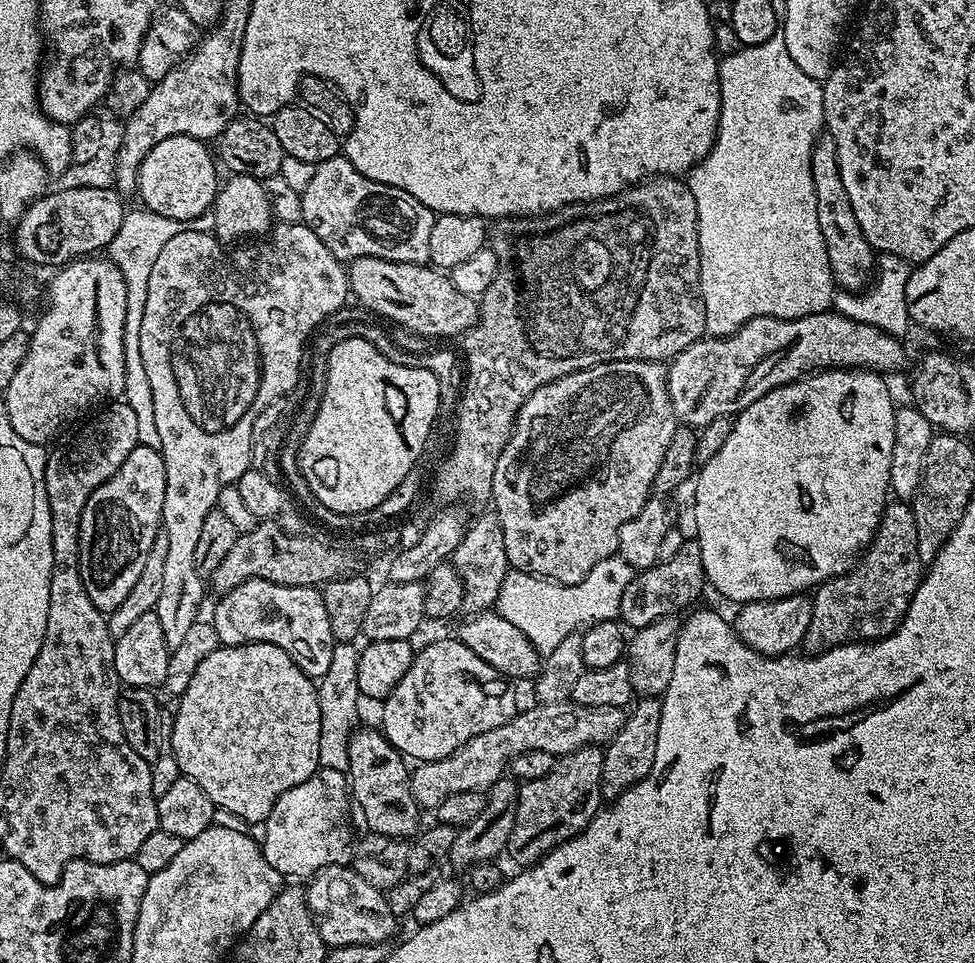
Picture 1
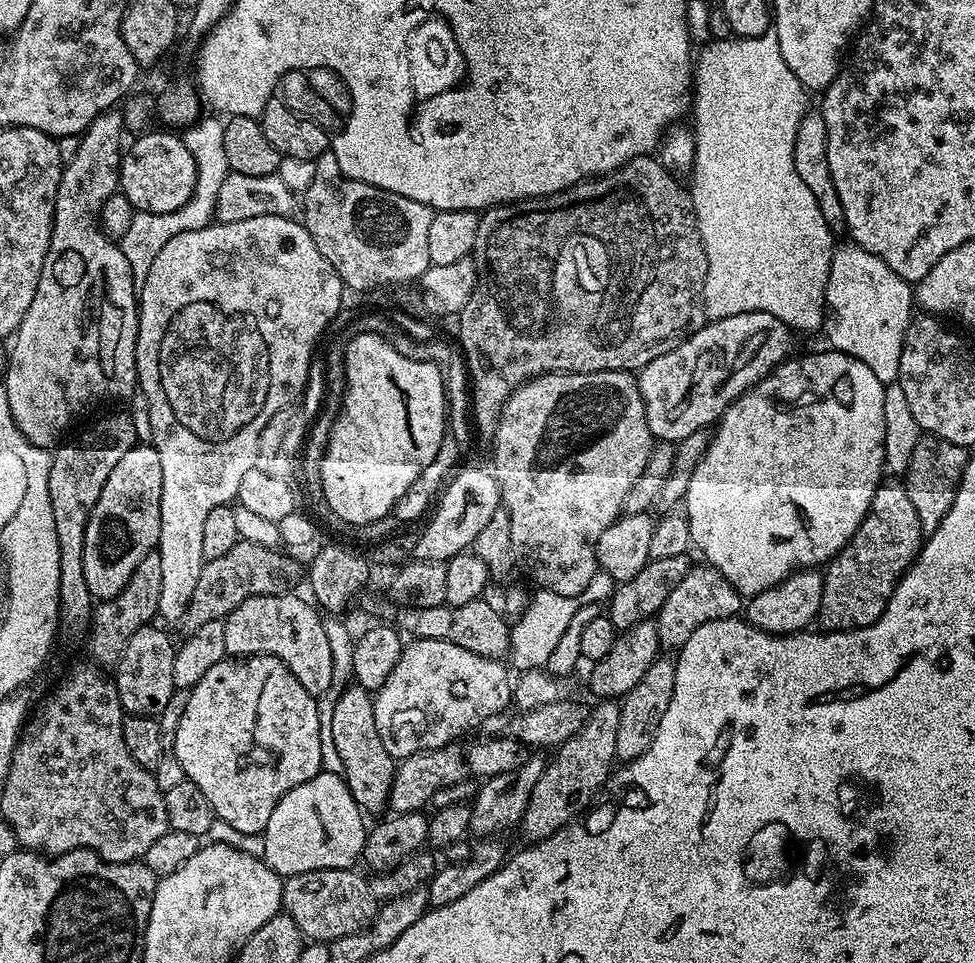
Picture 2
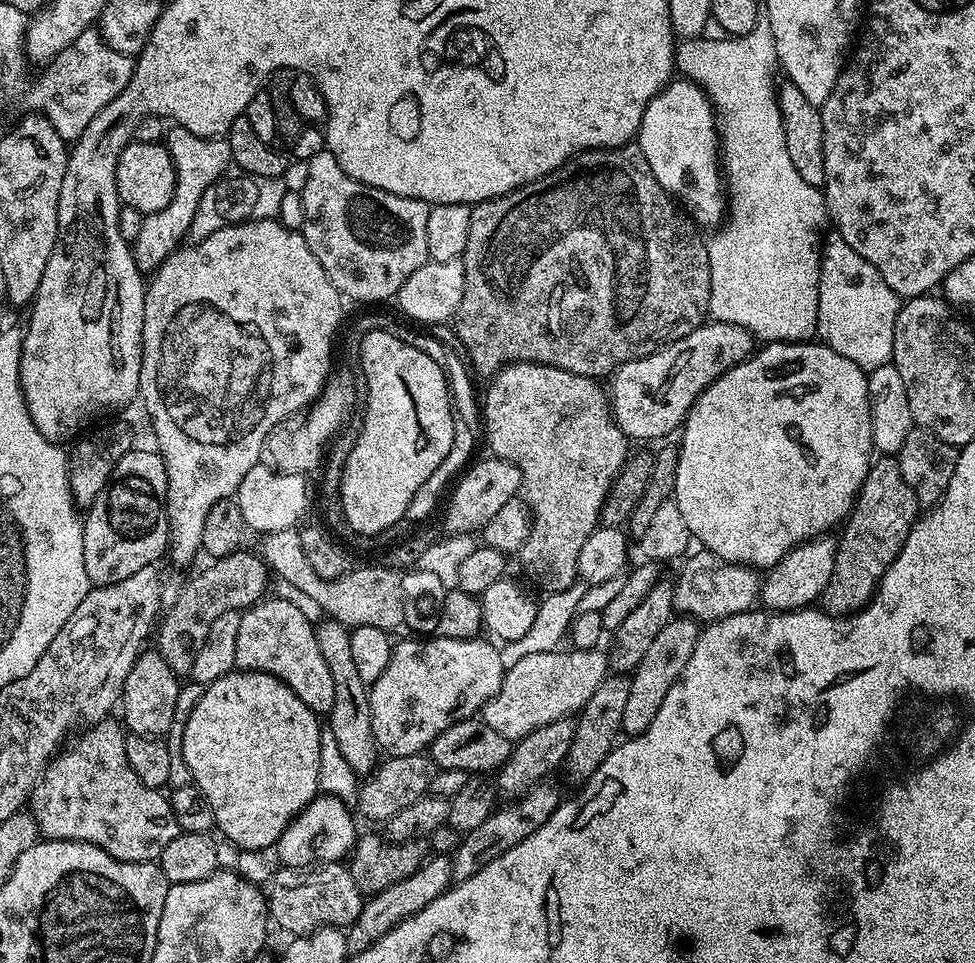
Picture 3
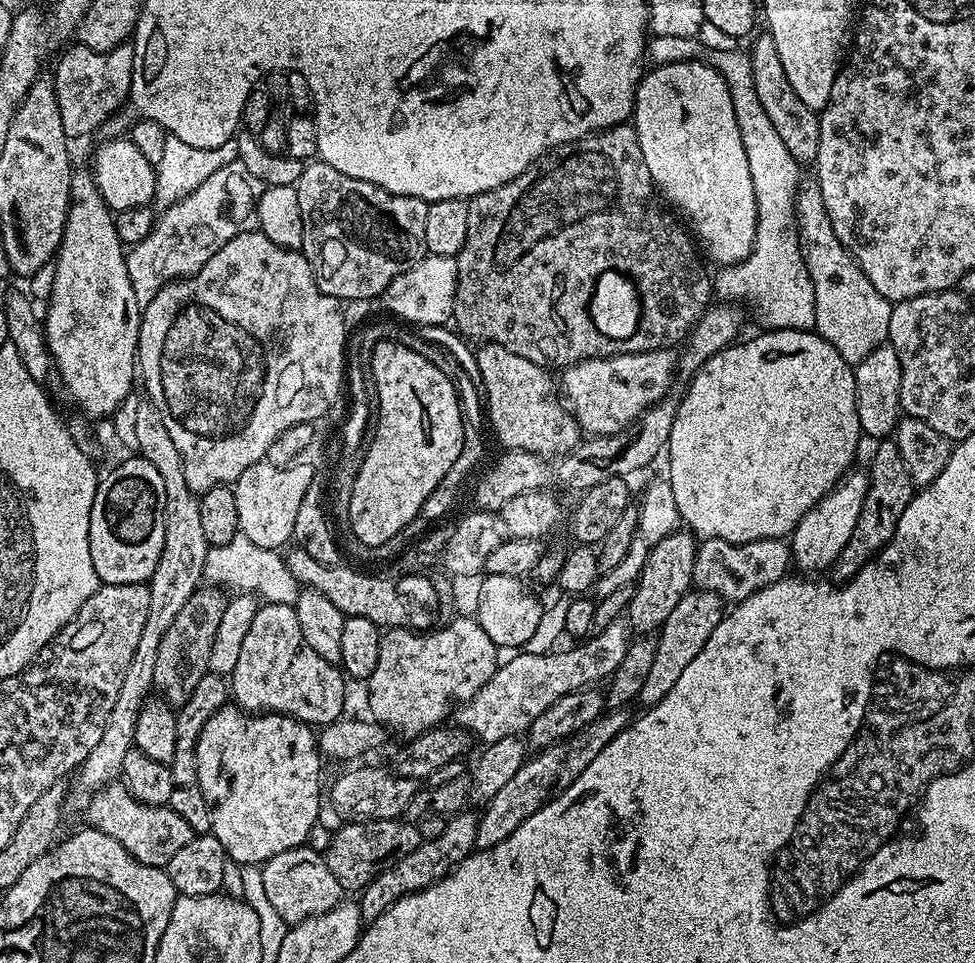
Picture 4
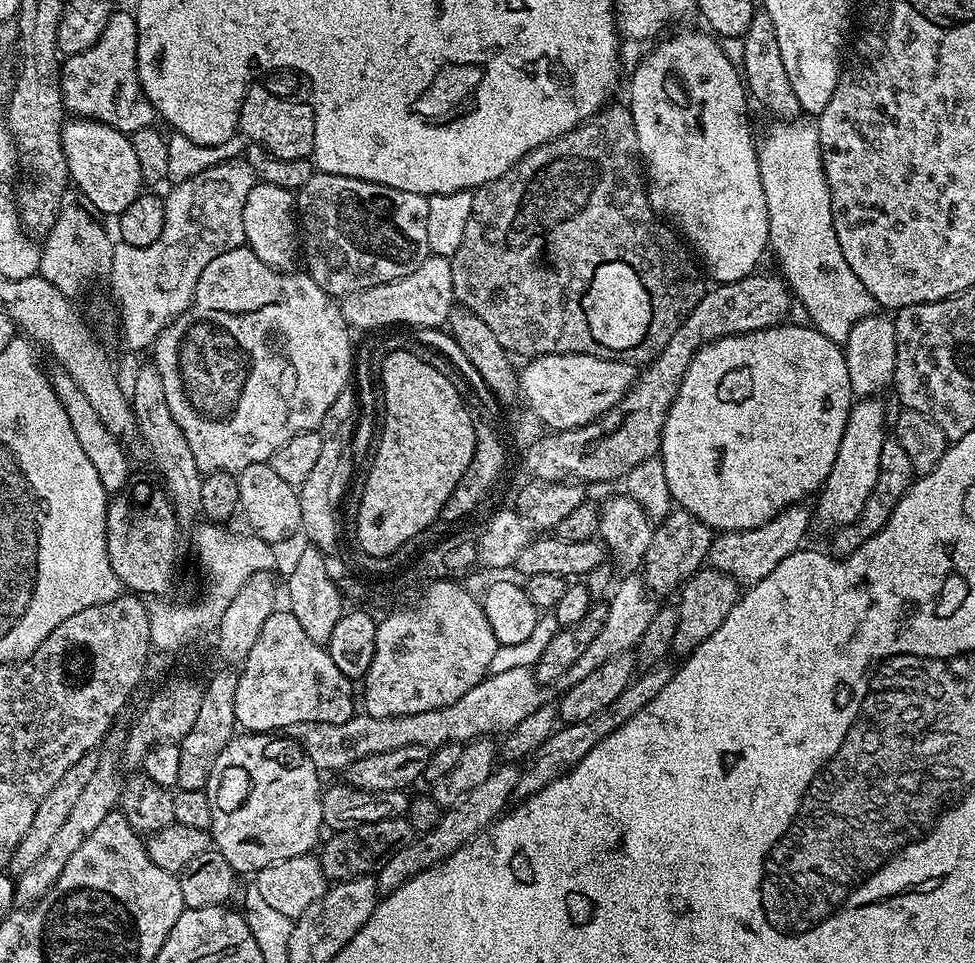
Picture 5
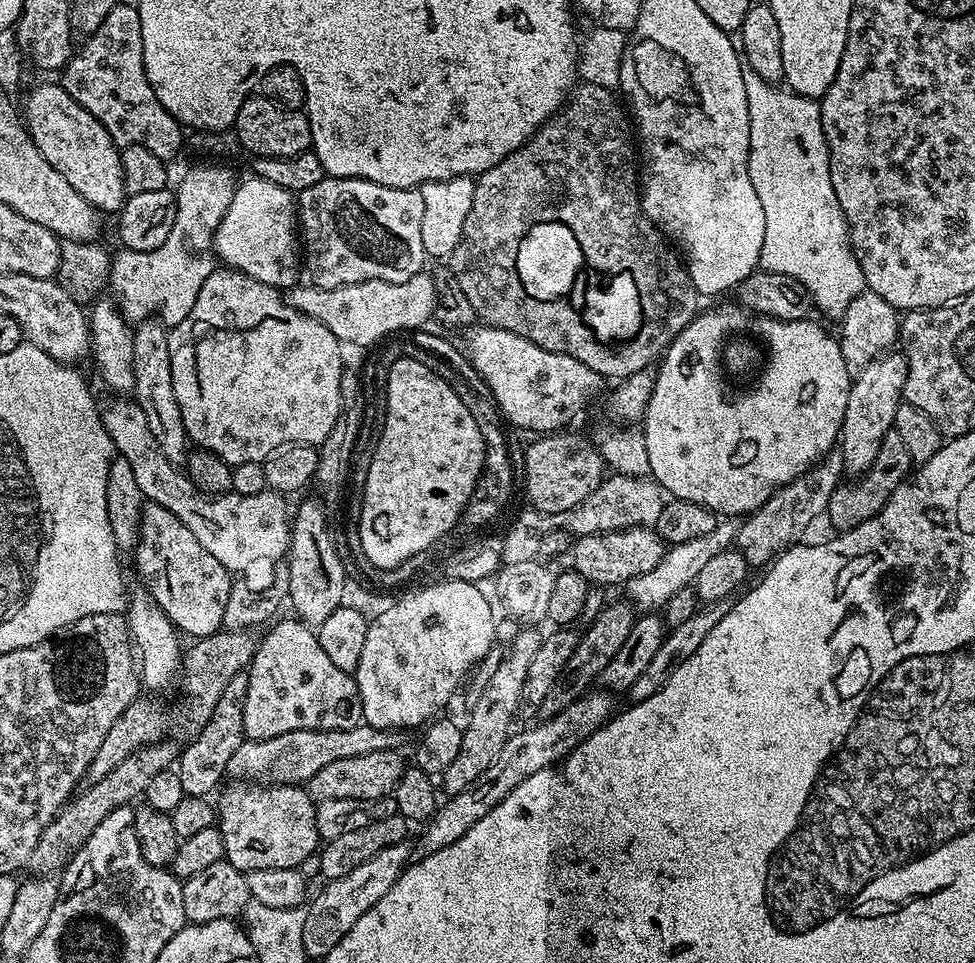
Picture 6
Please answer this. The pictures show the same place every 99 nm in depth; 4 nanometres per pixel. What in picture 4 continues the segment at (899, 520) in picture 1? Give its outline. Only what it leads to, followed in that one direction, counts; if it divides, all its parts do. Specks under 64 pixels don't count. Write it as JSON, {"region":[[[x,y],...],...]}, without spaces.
{"region":[[[885,438],[875,445],[876,453],[872,456],[872,465],[866,468],[868,473],[868,489],[862,502],[862,514],[858,514],[858,526],[854,526],[854,534],[850,534],[850,542],[846,542],[842,554],[833,562],[830,576],[833,581],[847,582],[862,570],[862,566],[881,552],[896,533],[898,518],[906,506],[910,506],[914,495],[914,485],[910,474],[906,474],[906,462],[902,462],[902,454],[898,454],[895,439]]]}

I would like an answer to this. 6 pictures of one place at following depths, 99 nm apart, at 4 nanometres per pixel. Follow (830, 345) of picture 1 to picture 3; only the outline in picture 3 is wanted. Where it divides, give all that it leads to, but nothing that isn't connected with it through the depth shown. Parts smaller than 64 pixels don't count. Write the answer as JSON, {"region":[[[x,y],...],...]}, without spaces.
{"region":[[[705,322],[690,334],[683,336],[681,340],[664,345],[659,352],[652,352],[649,356],[626,362],[611,373],[612,385],[607,385],[606,388],[610,397],[612,416],[616,419],[617,426],[632,442],[660,439],[663,441],[668,438],[663,436],[670,435],[672,431],[675,433],[683,425],[693,402],[704,393],[706,386],[713,384],[726,370],[742,363],[746,357],[752,355],[753,351],[754,337],[742,326]]]}

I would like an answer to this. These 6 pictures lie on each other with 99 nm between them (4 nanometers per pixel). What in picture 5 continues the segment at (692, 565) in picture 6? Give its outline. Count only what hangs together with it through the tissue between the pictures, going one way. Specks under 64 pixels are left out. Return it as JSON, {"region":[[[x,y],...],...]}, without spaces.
{"region":[[[643,575],[628,576],[619,584],[620,581],[611,589],[610,595],[607,597],[606,622],[602,622],[598,634],[594,637],[594,642],[590,642],[590,646],[586,646],[586,650],[582,650],[582,654],[578,654],[576,661],[565,670],[562,677],[565,685],[582,682],[582,678],[586,678],[586,674],[590,674],[593,670],[598,670],[598,666],[610,662],[610,658],[614,658],[614,654],[632,652],[639,645],[642,634],[646,634],[646,626],[650,626],[658,604],[657,601],[652,601],[655,599],[648,591]]]}

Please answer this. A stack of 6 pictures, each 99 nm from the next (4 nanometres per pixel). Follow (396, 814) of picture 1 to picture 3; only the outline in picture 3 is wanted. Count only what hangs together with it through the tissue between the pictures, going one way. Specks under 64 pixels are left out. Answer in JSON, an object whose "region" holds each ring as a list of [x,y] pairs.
{"region":[[[324,618],[315,625],[318,638],[318,650],[322,650],[322,659],[334,678],[334,706],[326,716],[326,728],[333,732],[338,742],[342,758],[346,758],[350,770],[357,774],[368,774],[377,767],[378,749],[374,738],[374,726],[370,718],[368,701],[369,685],[362,682],[352,657],[350,638],[351,631],[343,623],[331,618]]]}

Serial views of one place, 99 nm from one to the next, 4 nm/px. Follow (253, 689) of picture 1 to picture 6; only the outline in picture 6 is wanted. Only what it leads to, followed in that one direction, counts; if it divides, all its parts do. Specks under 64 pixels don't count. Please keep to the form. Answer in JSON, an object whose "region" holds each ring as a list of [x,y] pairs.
{"region":[[[295,784],[264,786],[268,788],[232,787],[236,788],[225,787],[219,793],[220,804],[218,800],[218,827],[224,843],[225,860],[230,861],[239,872],[247,874],[267,868],[300,868],[303,860],[311,856],[313,859],[321,839],[316,829],[316,804],[303,787]]]}

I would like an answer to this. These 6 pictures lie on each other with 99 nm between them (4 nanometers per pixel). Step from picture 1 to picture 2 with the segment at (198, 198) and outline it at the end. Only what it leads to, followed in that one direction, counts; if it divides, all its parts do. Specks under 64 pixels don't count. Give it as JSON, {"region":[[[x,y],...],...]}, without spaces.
{"region":[[[149,130],[143,134],[137,135],[132,145],[127,145],[126,151],[123,153],[122,159],[118,165],[120,171],[119,191],[123,192],[126,199],[132,203],[133,208],[137,212],[153,212],[154,214],[166,214],[178,210],[182,206],[186,206],[186,202],[190,198],[190,194],[194,194],[194,186],[196,185],[196,163],[194,156],[190,154],[190,150],[186,150],[186,142],[183,135],[174,133],[172,130],[164,130],[168,132],[156,132],[157,130]]]}

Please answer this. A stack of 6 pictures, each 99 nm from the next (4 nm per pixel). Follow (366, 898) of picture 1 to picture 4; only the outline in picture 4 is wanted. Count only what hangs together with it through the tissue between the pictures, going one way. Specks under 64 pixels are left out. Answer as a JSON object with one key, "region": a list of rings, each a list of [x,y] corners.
{"region":[[[311,846],[291,848],[282,850],[282,854],[274,854],[274,858],[270,858],[261,867],[261,872],[271,905],[289,926],[318,914],[326,914],[326,910],[334,910],[334,906],[342,903],[346,896],[344,888],[338,886],[338,878],[330,874],[321,853]]]}

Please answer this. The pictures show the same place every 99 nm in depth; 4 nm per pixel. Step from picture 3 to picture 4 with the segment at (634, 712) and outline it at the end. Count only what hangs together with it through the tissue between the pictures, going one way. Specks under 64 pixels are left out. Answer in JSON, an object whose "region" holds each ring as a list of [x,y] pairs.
{"region":[[[689,590],[685,594],[682,602],[674,606],[670,618],[666,618],[666,622],[658,629],[654,663],[650,666],[646,682],[642,682],[642,690],[638,697],[639,703],[644,703],[644,706],[657,704],[662,702],[662,698],[666,698],[666,694],[670,694],[670,690],[674,690],[674,682],[678,682],[682,670],[686,670],[686,666],[694,662],[698,650],[706,646],[706,638],[714,634],[714,626],[718,626],[720,619],[725,615],[726,601],[718,594],[699,590]]]}

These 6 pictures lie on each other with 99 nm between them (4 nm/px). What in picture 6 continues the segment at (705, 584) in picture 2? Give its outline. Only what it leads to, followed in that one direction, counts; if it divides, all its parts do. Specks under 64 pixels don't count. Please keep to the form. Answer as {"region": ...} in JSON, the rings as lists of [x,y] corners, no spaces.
{"region":[[[833,450],[819,464],[813,464],[798,478],[783,484],[766,503],[751,513],[741,523],[735,542],[735,547],[743,552],[749,565],[756,566],[764,563],[767,565],[780,553],[801,543],[805,539],[804,531],[811,526],[812,519],[815,516],[823,517],[827,513],[830,494],[834,494],[838,486],[836,476],[844,475],[842,454],[839,450]]]}

